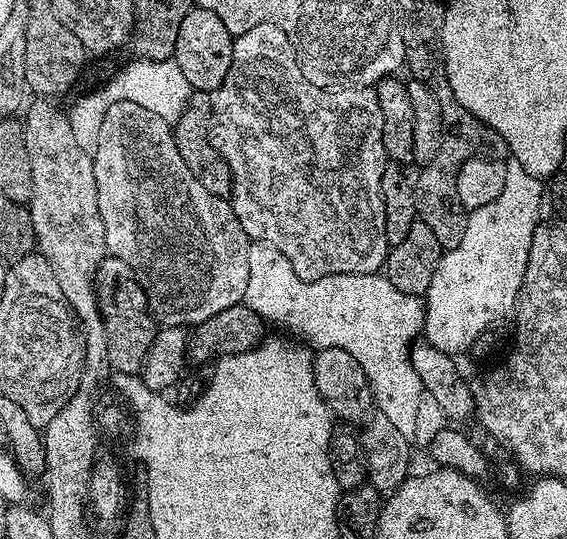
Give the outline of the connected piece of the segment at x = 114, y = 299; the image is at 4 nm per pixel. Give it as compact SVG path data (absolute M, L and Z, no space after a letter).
M105 257L95 273L95 292L99 296L99 311L105 324L105 336L109 348L109 364L122 374L139 374L143 369L143 361L155 339L157 323L147 308L147 297L140 286L138 278L132 275L129 264L120 258Z

